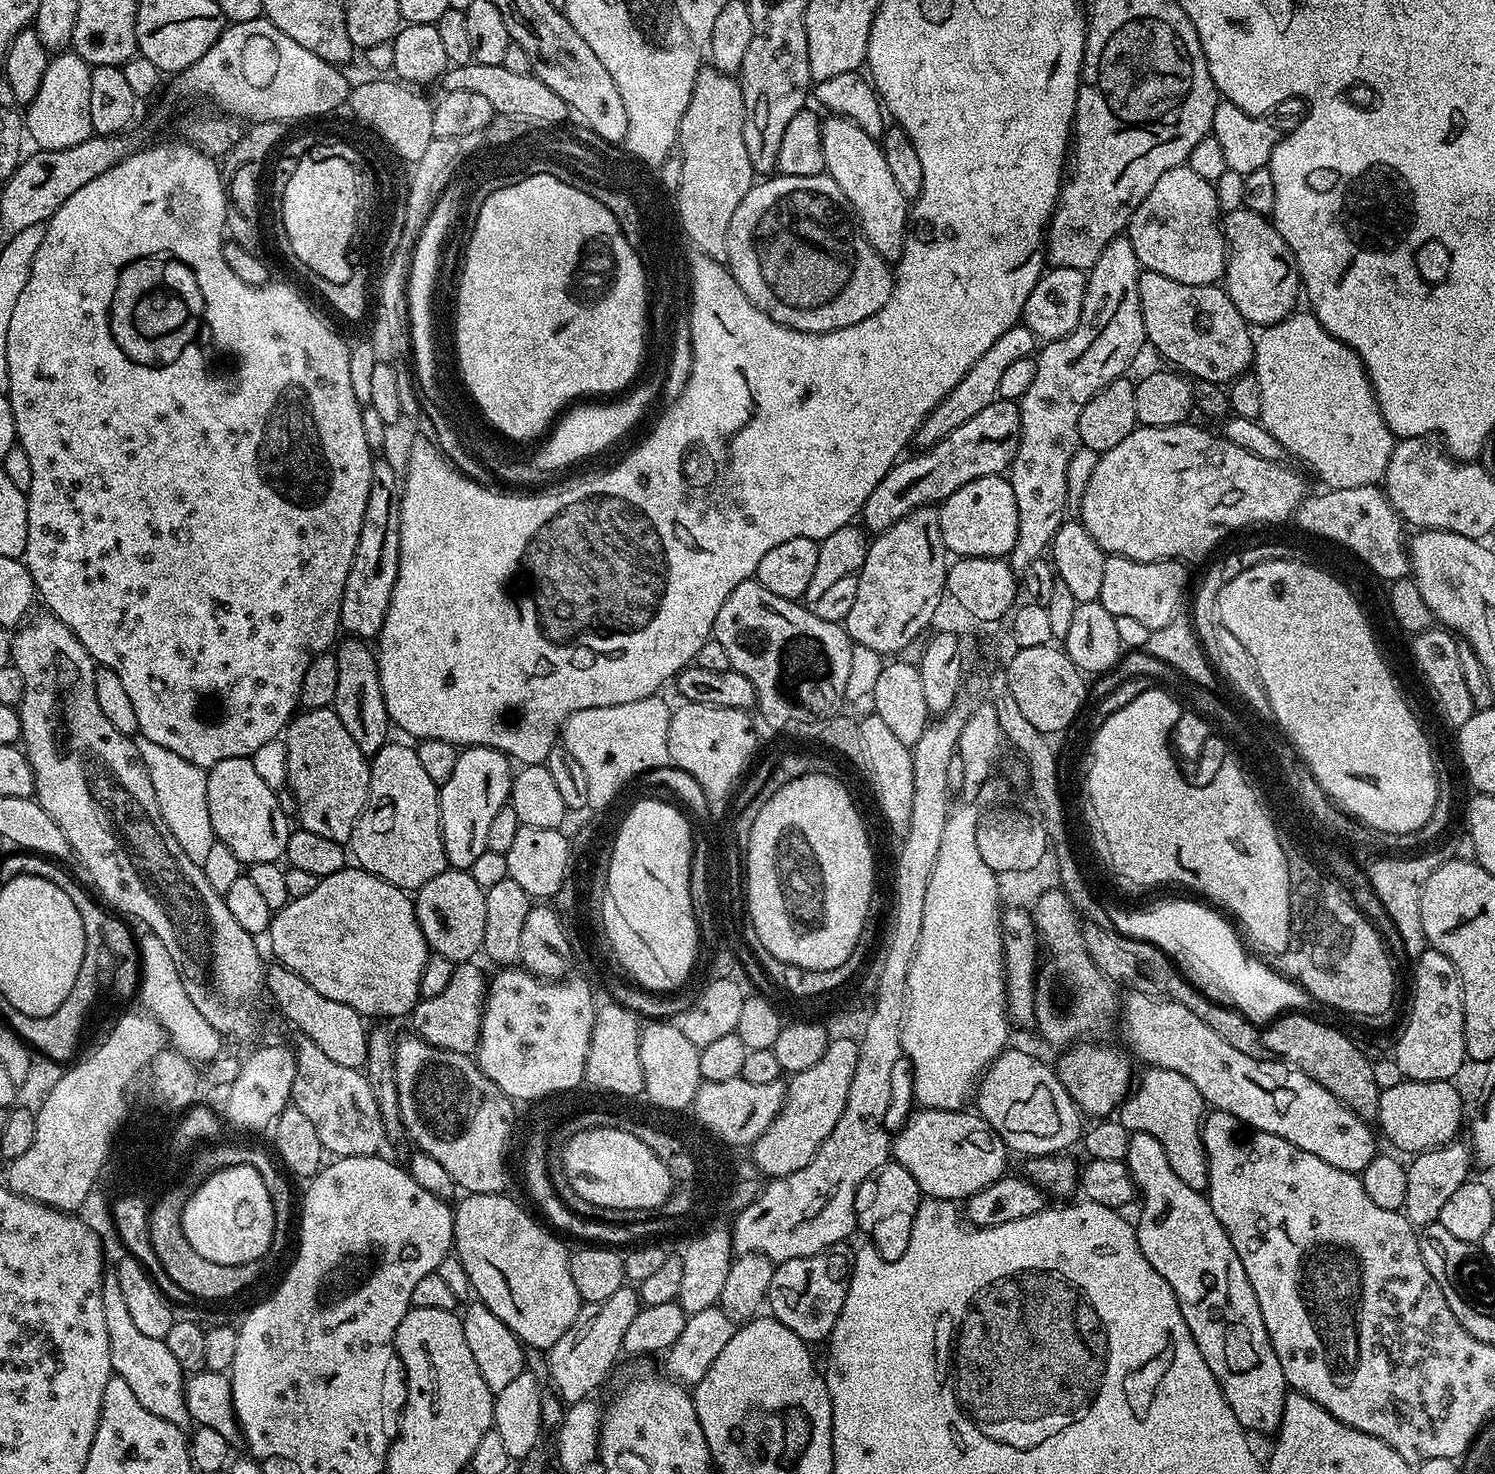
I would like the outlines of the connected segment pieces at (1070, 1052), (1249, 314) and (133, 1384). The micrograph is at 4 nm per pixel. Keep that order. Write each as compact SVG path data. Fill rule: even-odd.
M1100 1042L1073 1043L1059 1053L1060 1061L1055 1061L1054 1071L1085 1117L1108 1118L1124 1103L1134 1080L1134 1072L1132 1076L1127 1058L1118 1049L1096 1043Z
M1239 208L1227 213L1223 217L1222 227L1224 238L1227 241L1228 263L1224 265L1224 275L1222 277L1222 287L1227 292L1231 302L1238 308L1249 325L1267 326L1282 322L1288 316L1297 311L1296 299L1301 299L1302 285L1300 282L1300 268L1296 265L1294 254L1290 246L1278 234L1276 225L1271 219L1262 214L1254 214L1254 210L1249 208Z
M115 1271L104 1273L102 1282L102 1318L106 1318L106 1334L110 1338L110 1362L115 1375L130 1386L134 1398L150 1410L150 1414L158 1414L158 1418L166 1418L174 1426L183 1429L189 1423L188 1407L184 1397L186 1373L182 1366L170 1354L170 1346L164 1340L149 1338L135 1328L134 1321L123 1301L122 1290L118 1287L118 1278Z

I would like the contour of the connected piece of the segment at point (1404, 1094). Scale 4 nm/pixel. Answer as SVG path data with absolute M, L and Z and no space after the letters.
M1405 1078L1398 1086L1390 1086L1380 1093L1375 1119L1380 1120L1379 1131L1396 1148L1404 1152L1419 1154L1431 1148L1451 1144L1460 1132L1464 1120L1464 1100L1460 1097L1457 1085L1451 1080L1422 1082Z

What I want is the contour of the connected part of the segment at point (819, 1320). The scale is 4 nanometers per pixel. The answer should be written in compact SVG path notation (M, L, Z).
M847 1243L835 1244L818 1254L790 1258L773 1267L766 1297L767 1307L772 1307L769 1308L771 1315L782 1322L782 1326L794 1330L794 1334L806 1342L827 1341L838 1322L838 1314L842 1314L854 1259L853 1249L848 1247Z

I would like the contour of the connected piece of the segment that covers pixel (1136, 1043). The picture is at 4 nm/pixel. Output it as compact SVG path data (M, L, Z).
M1132 990L1122 1000L1124 1040L1136 1051L1138 1059L1145 1060L1145 1065L1178 1070L1178 1074L1190 1078L1190 1082L1198 1086L1202 1098L1213 1109L1237 1116L1242 1123L1258 1132L1269 1132L1278 1138L1286 1138L1286 1142L1298 1146L1298 1150L1318 1154L1322 1162L1330 1162L1330 1166L1338 1166L1338 1170L1359 1174L1366 1166L1370 1166L1370 1162L1378 1154L1377 1133L1368 1129L1369 1121L1365 1117L1356 1115L1338 1098L1334 1098L1334 1094L1330 1094L1326 1086L1314 1082L1314 1078L1310 1078L1305 1072L1290 1070L1287 1063L1277 1062L1272 1058L1257 1058L1242 1054L1242 1050L1234 1050L1234 1046L1230 1046L1230 1042L1222 1042L1222 1038L1218 1038L1218 1034L1214 1034L1214 1030L1210 1030L1210 1026L1206 1026L1206 1022L1202 1022L1198 1014L1190 1014L1186 1006L1174 999L1163 995L1151 996L1150 993L1148 990Z

